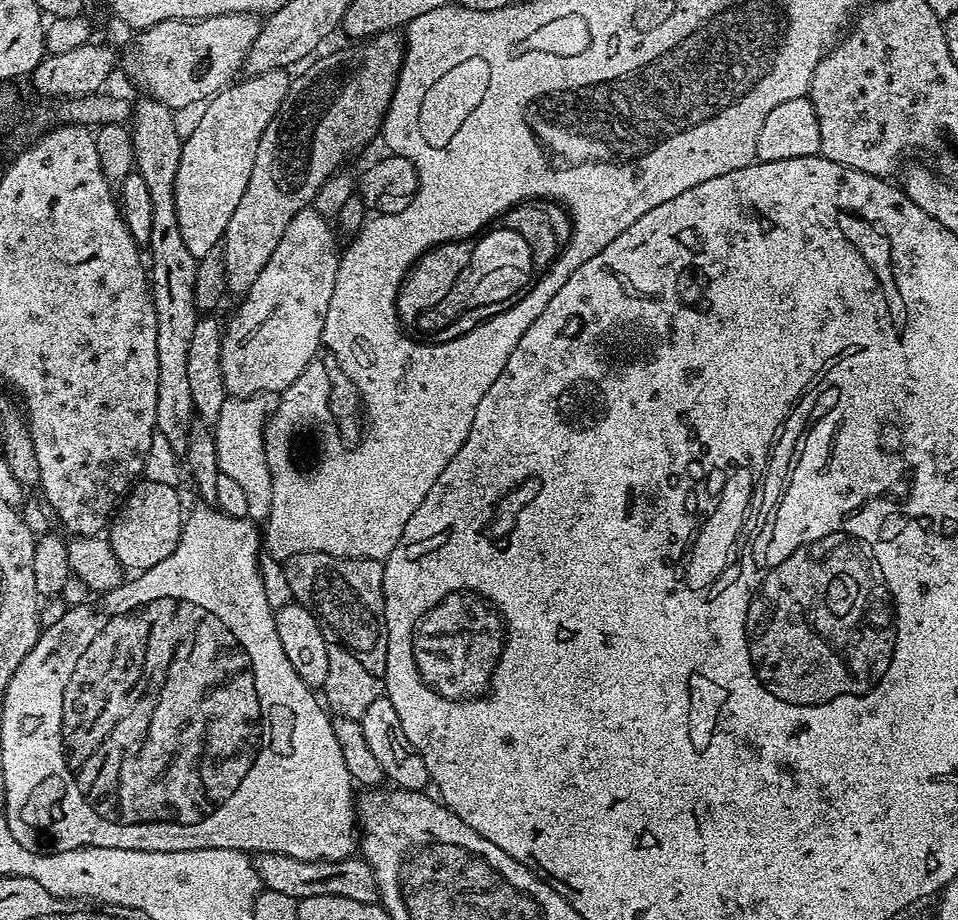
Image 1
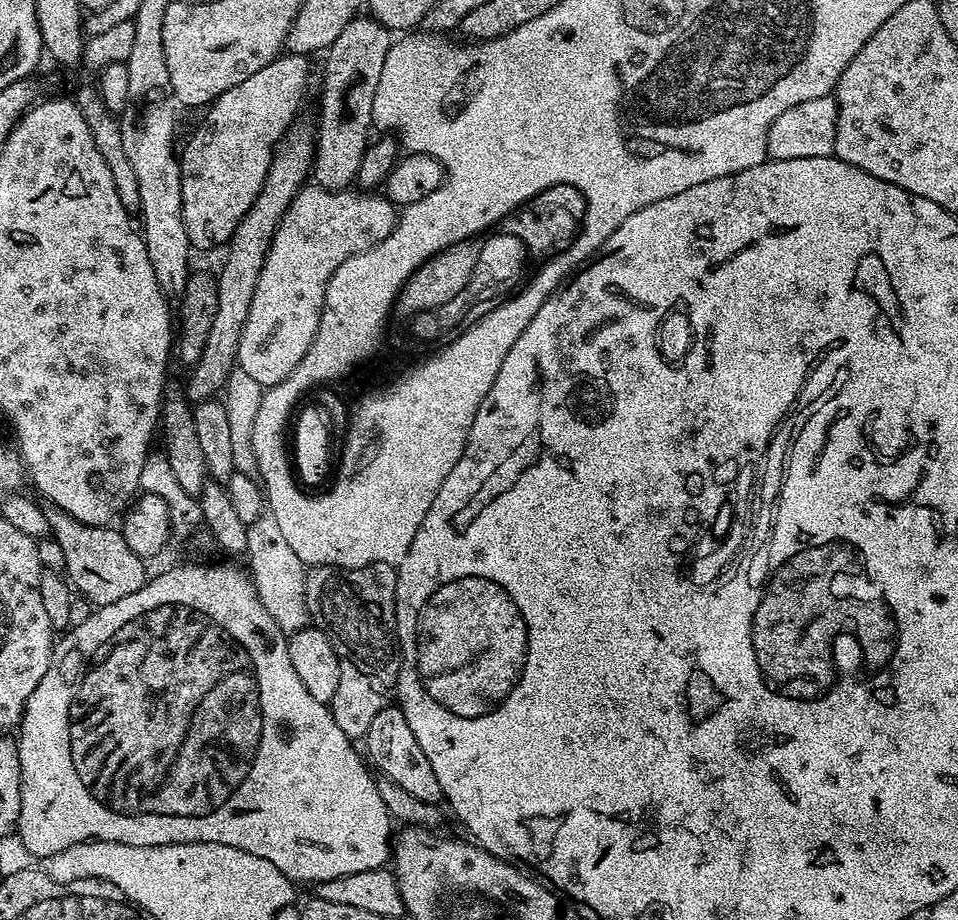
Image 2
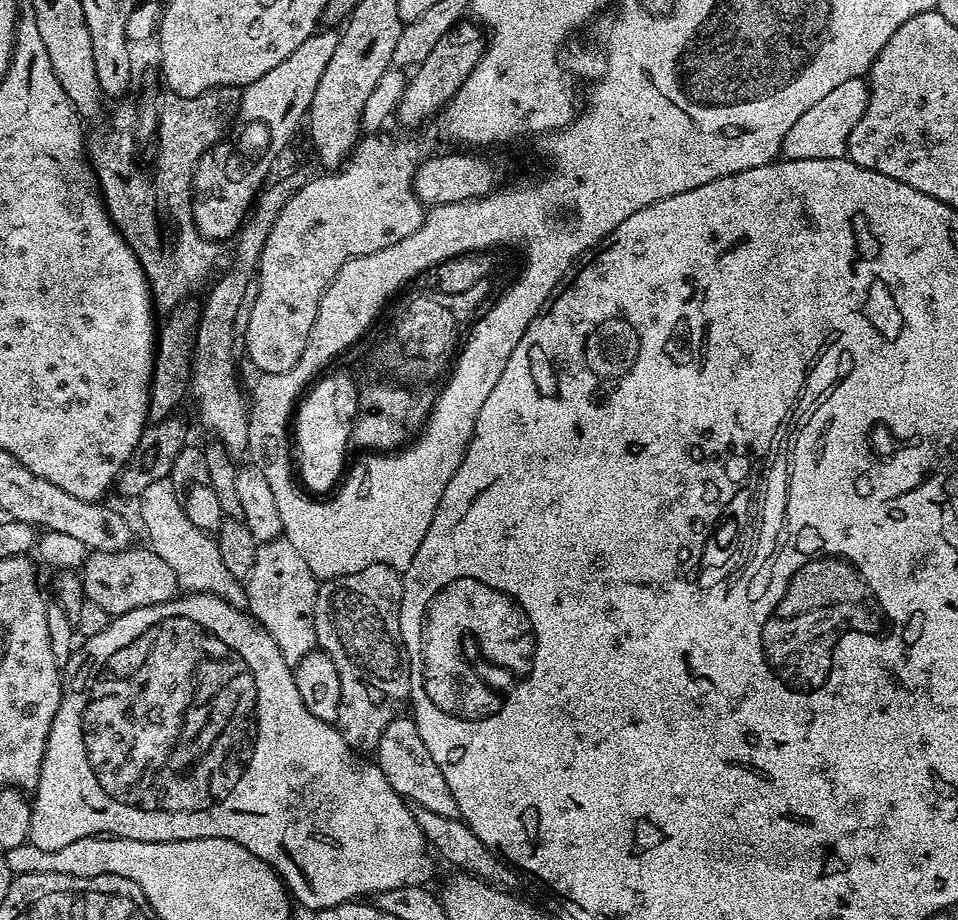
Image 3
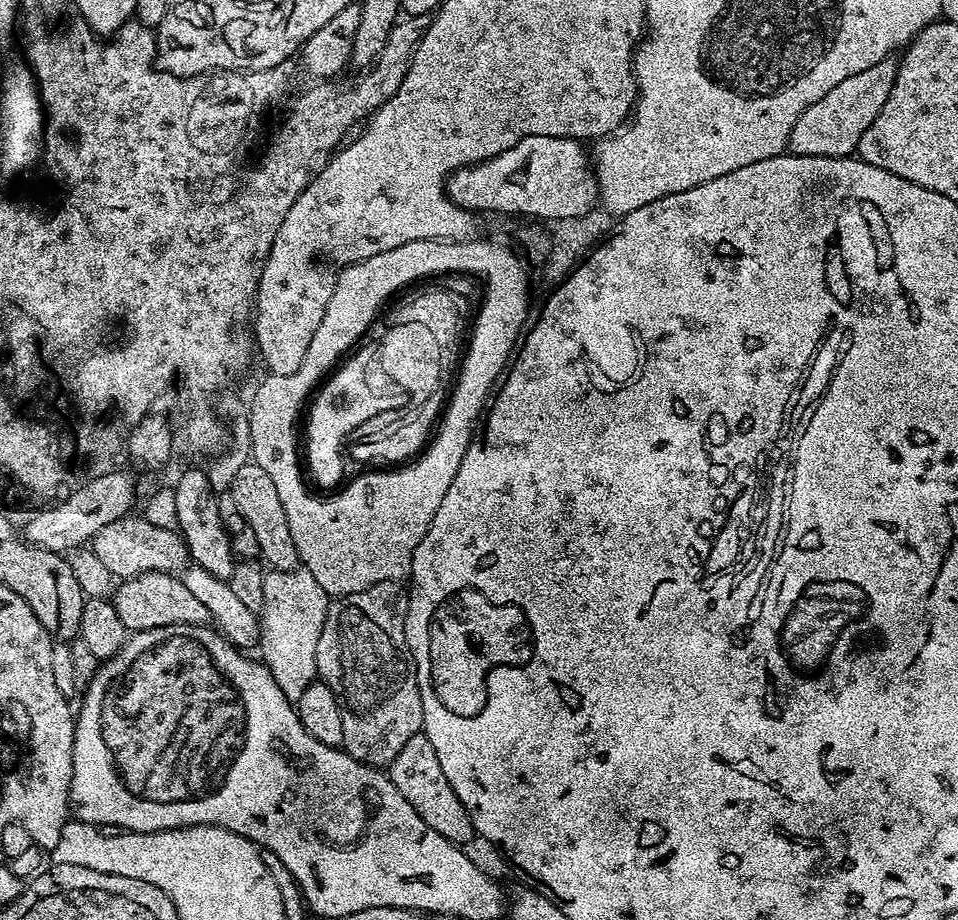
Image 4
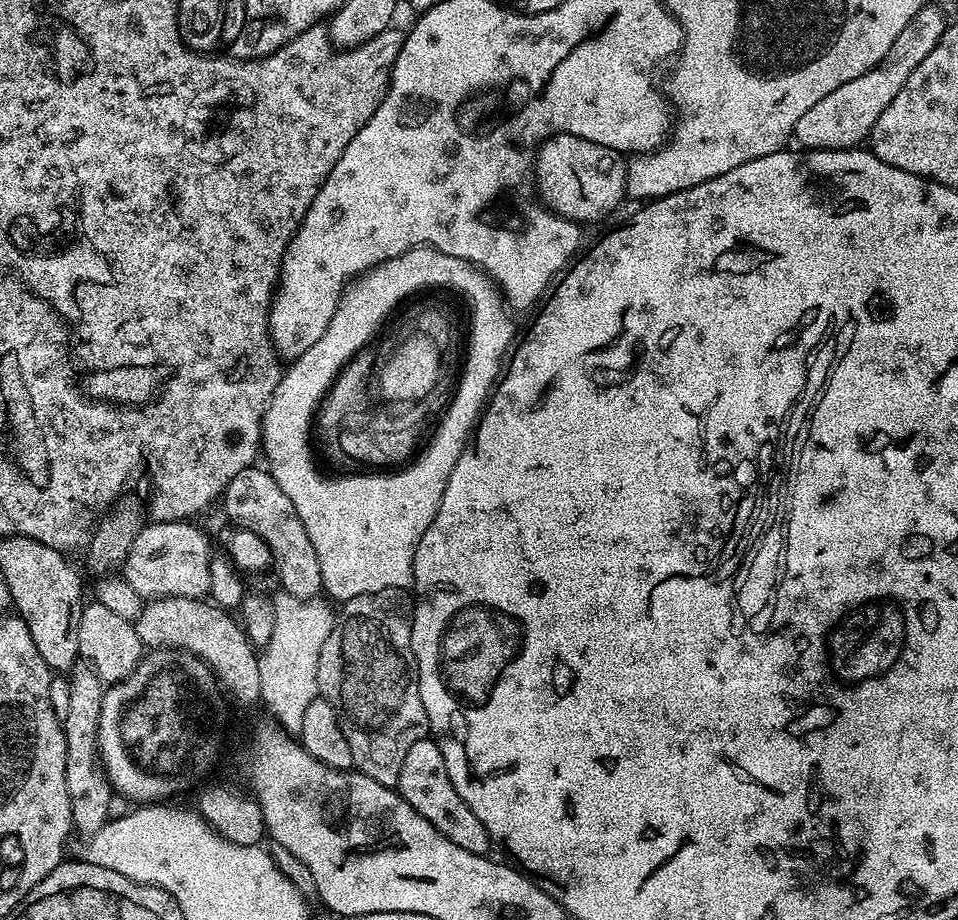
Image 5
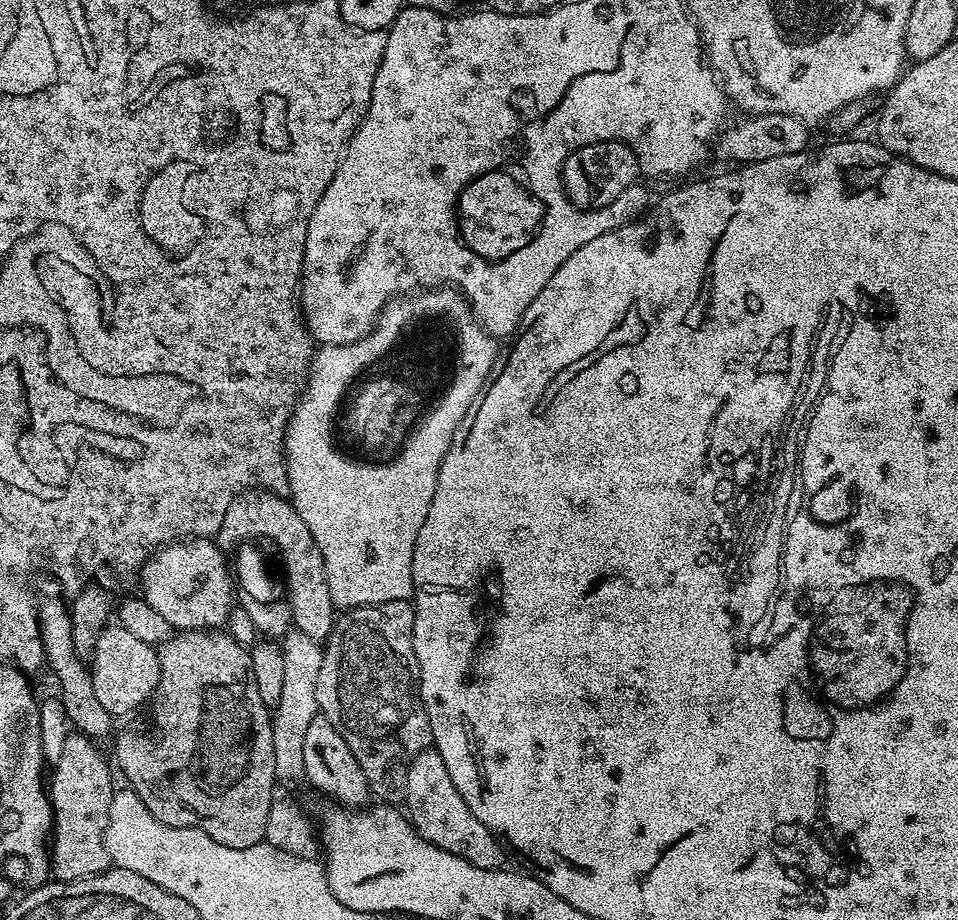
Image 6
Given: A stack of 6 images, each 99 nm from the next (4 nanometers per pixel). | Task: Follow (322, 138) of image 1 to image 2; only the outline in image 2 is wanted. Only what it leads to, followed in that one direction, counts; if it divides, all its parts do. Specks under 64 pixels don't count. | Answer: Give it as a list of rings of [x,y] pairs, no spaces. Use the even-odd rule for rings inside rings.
[[[293,122],[278,141],[262,190],[258,198],[254,198],[254,206],[250,206],[242,222],[238,222],[238,230],[234,230],[231,240],[226,245],[226,251],[223,253],[224,265],[216,276],[218,314],[214,314],[214,322],[210,326],[210,335],[206,337],[202,358],[197,364],[191,365],[192,377],[188,380],[188,392],[186,391],[189,401],[199,402],[215,397],[223,389],[232,369],[237,367],[238,342],[242,342],[242,330],[250,314],[250,302],[254,302],[254,290],[258,286],[258,278],[262,274],[264,259],[272,245],[276,227],[279,226],[280,219],[286,214],[288,207],[292,205],[292,199],[305,187],[310,176],[312,157],[316,151],[316,129],[311,123],[300,123]]]

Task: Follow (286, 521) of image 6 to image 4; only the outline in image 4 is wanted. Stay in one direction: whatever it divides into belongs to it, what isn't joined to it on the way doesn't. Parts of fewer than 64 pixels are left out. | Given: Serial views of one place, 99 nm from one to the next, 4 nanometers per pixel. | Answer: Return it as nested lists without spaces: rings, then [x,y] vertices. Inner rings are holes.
[[[249,462],[235,475],[230,491],[242,518],[246,518],[246,522],[250,522],[254,529],[263,563],[279,572],[289,572],[291,568],[297,567],[300,555],[294,546],[294,534],[290,534],[290,522],[286,522],[286,510],[282,510],[282,502],[270,474],[266,474],[262,466]]]

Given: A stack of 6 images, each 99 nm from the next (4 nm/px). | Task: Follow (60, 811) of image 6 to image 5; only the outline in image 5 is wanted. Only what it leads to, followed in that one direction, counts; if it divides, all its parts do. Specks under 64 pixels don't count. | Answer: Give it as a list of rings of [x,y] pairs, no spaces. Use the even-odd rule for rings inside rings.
[[[78,662],[70,669],[69,686],[70,710],[62,717],[66,734],[66,790],[70,794],[72,827],[77,833],[81,832],[81,837],[87,838],[108,823],[113,811],[114,789],[104,773],[98,746],[98,722],[106,685],[90,665]]]

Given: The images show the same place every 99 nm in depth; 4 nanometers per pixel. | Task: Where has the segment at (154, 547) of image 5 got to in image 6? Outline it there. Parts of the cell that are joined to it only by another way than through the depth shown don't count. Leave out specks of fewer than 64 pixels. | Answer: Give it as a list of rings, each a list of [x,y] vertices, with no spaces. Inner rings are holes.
[[[192,538],[187,542],[173,542],[154,552],[140,569],[138,579],[144,587],[142,598],[162,614],[162,617],[176,630],[220,630],[228,623],[228,615],[234,606],[234,576],[230,564],[224,561],[225,553],[212,538]]]

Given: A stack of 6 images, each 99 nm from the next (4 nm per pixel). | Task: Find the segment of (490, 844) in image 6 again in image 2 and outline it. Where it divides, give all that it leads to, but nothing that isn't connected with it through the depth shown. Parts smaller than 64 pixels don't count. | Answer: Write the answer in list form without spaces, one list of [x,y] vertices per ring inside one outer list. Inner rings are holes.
[[[400,707],[383,708],[374,717],[374,722],[370,722],[366,743],[368,743],[367,759],[380,776],[390,778],[390,782],[398,782],[398,786],[402,786],[406,794],[414,794],[414,798],[422,798],[422,802],[441,803],[442,786],[438,786],[434,766],[430,766],[430,758],[422,754],[422,746],[418,746],[418,738],[414,738],[410,722],[406,722],[406,714],[402,714]]]

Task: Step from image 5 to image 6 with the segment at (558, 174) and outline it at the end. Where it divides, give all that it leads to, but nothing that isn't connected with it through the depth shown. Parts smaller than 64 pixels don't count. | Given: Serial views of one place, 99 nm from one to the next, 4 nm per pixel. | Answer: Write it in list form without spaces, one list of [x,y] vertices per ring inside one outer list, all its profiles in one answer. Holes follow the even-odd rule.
[[[603,140],[587,144],[571,152],[564,163],[564,189],[579,208],[605,208],[630,187],[637,183],[642,169],[634,150],[622,140]]]

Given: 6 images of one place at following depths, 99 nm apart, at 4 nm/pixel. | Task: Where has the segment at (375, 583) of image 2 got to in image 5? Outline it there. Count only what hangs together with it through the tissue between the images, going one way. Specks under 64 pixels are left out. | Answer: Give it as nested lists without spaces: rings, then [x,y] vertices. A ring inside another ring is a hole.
[[[395,591],[375,592],[374,594],[362,594],[343,601],[338,608],[336,624],[330,630],[330,634],[326,638],[326,646],[322,646],[322,654],[318,658],[318,686],[320,687],[318,696],[319,699],[330,702],[330,706],[334,706],[338,726],[342,730],[342,735],[346,737],[346,743],[350,745],[352,768],[357,772],[366,774],[366,778],[374,778],[374,782],[382,782],[382,786],[387,788],[396,788],[402,770],[402,761],[406,759],[410,746],[414,746],[414,742],[425,739],[430,732],[428,715],[422,706],[422,698],[420,697],[416,659],[412,653],[412,613],[409,605],[404,605],[404,600],[400,596],[403,595],[397,594]]]

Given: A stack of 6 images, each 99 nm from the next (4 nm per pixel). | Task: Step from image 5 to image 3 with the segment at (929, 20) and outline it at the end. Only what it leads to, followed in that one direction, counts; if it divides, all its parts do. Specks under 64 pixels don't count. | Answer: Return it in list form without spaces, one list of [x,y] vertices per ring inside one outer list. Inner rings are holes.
[[[857,78],[842,82],[835,90],[830,90],[826,98],[814,102],[794,126],[786,133],[782,156],[785,160],[805,160],[806,158],[838,158],[848,151],[850,134],[862,114],[866,114],[868,105],[868,82],[867,79]]]

